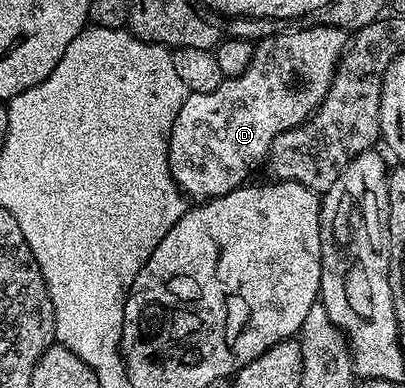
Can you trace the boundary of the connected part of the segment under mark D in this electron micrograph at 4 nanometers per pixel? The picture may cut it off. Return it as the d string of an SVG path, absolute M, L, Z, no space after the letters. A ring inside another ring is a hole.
M315 27L264 37L254 44L253 58L243 75L225 78L215 91L190 93L183 107L179 107L179 115L175 115L169 136L171 175L186 198L210 201L212 197L222 197L246 184L252 178L249 176L266 164L273 140L283 131L309 120L321 104L333 85L333 72L350 40L350 34L335 27Z

